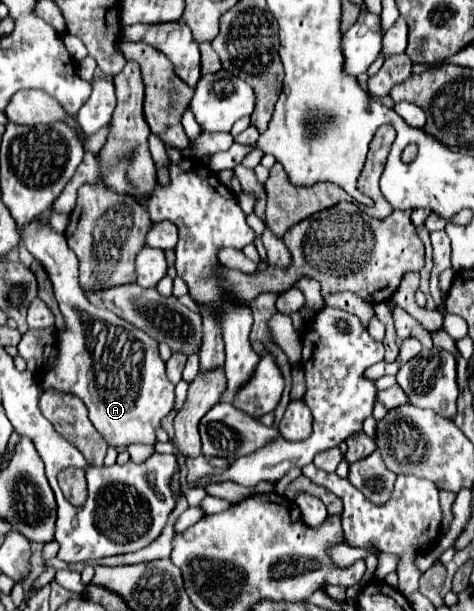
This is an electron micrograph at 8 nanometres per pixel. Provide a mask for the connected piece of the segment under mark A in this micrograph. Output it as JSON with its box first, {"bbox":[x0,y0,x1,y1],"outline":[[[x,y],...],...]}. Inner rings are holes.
{"bbox":[21,217,175,447],"outline":[[[37,217],[23,225],[21,239],[27,251],[47,271],[59,309],[67,323],[67,331],[59,333],[57,339],[57,365],[53,371],[43,373],[41,389],[53,387],[77,395],[87,405],[89,419],[95,429],[113,447],[129,447],[133,443],[155,445],[155,431],[161,419],[173,411],[175,403],[175,385],[167,379],[165,363],[157,351],[157,341],[115,313],[97,309],[87,301],[83,289],[79,287],[77,257],[69,249],[65,235],[55,233],[51,225]],[[101,331],[105,331],[105,343],[99,341]],[[101,347],[105,351],[105,361]]]}

